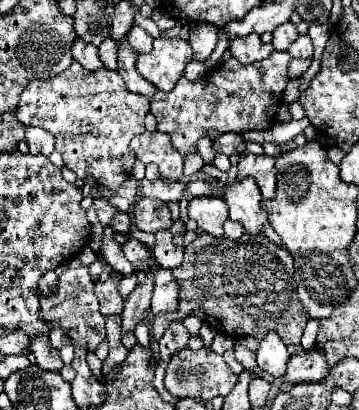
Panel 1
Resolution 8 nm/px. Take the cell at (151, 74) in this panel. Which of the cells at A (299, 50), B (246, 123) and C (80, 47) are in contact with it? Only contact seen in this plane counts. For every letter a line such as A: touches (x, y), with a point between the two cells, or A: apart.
A: apart
B: touches (173, 87)
C: apart

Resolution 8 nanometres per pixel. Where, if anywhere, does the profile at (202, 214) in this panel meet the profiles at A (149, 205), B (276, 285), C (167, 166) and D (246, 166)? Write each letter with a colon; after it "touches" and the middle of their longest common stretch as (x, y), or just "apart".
A: apart
B: touches (211, 234)
C: apart
D: apart

